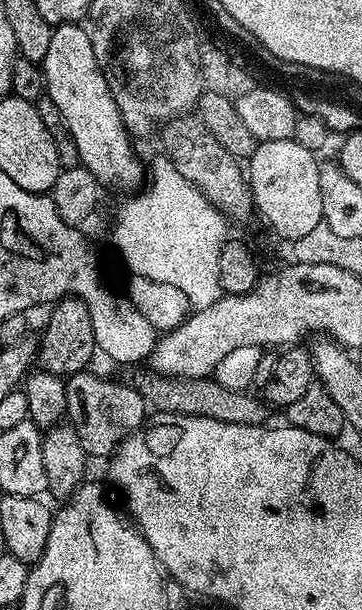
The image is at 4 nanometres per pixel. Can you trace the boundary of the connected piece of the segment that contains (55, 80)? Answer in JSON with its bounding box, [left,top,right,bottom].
[42,23,146,189]

